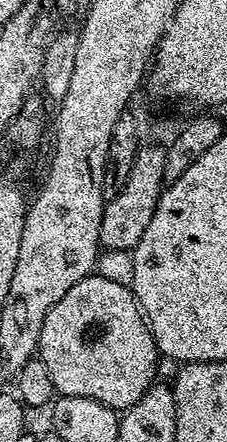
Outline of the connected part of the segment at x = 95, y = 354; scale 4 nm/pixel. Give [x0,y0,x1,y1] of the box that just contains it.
[37,277,159,412]

